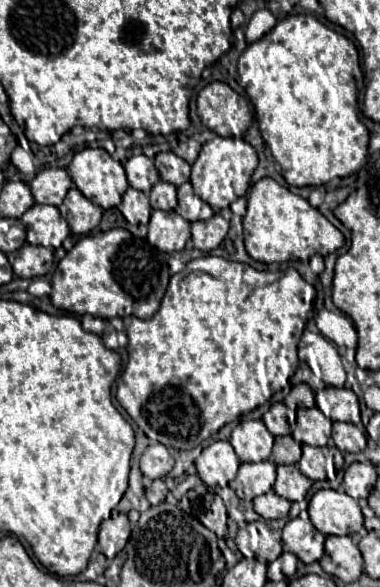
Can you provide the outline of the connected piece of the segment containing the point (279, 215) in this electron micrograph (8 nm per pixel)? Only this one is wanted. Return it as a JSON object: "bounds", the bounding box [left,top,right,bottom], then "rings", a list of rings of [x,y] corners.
{"bounds":[244,178,344,262],"rings":[[[272,178],[258,180],[248,194],[248,212],[244,216],[244,244],[248,254],[258,262],[308,260],[314,254],[328,256],[344,246],[342,232],[328,222],[324,214],[298,194],[280,186]]]}

